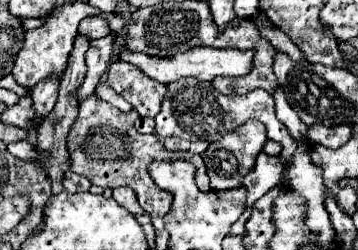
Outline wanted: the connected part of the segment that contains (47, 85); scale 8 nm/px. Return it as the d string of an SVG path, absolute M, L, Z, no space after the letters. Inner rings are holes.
M50 76L40 80L32 90L32 102L34 102L34 110L36 110L36 126L40 124L42 116L46 116L52 106L56 104L58 98L58 86L60 86L60 76Z

